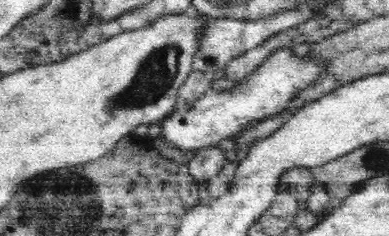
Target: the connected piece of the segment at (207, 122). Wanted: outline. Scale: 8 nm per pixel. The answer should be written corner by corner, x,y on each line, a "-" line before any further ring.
290,47
277,48
250,76
238,80
234,88
215,93
209,90
193,102
189,109
179,106
160,122
162,133
159,138
186,152
214,147
220,140
231,139
263,120
282,117
282,112
288,108
294,96
316,83
322,70
324,63
320,59
316,61
306,55
298,57

